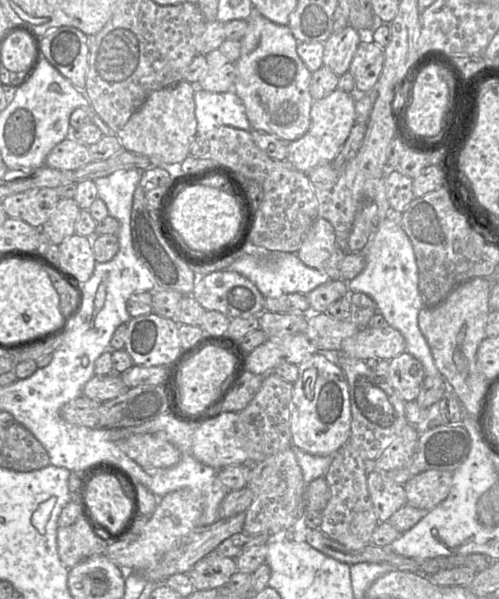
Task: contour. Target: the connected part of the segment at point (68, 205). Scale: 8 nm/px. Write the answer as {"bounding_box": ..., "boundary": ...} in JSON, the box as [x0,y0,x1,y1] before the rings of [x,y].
{"bounding_box":[40,198,80,245],"boundary":[[[60,198],[48,220],[41,226],[40,230],[47,234],[51,243],[59,245],[75,234],[75,223],[80,211],[80,207],[73,198]]]}

